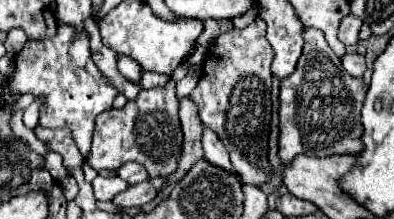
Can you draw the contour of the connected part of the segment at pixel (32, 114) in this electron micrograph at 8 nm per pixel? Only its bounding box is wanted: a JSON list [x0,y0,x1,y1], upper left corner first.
[23,100,43,128]

